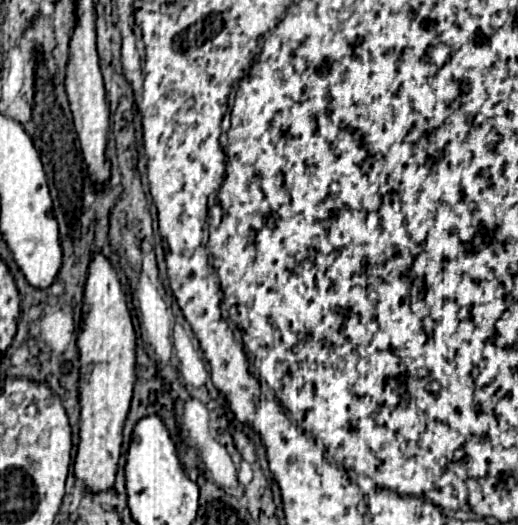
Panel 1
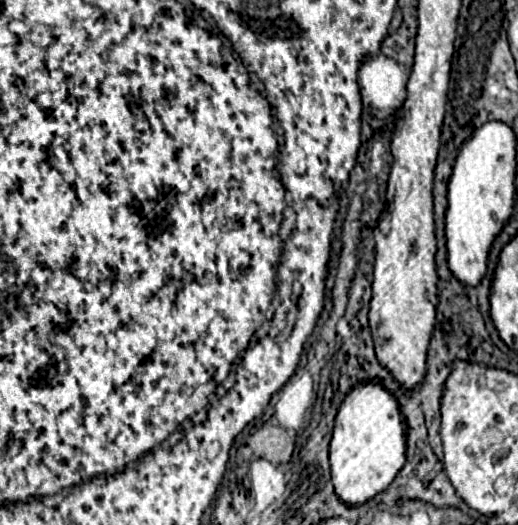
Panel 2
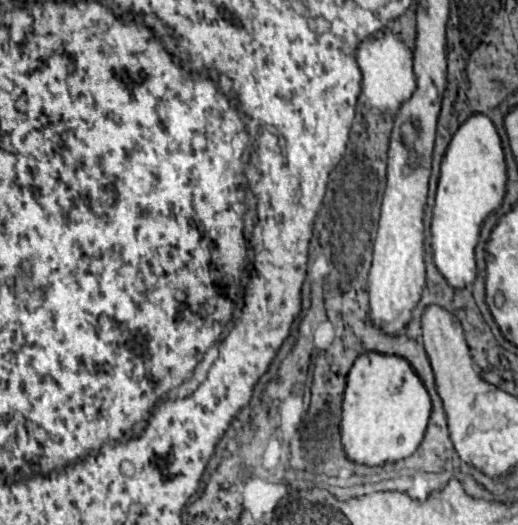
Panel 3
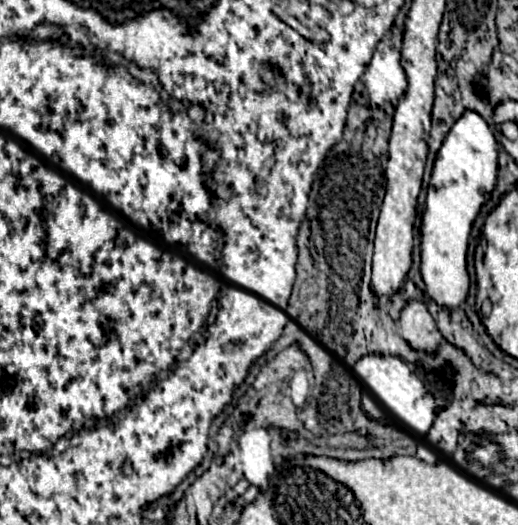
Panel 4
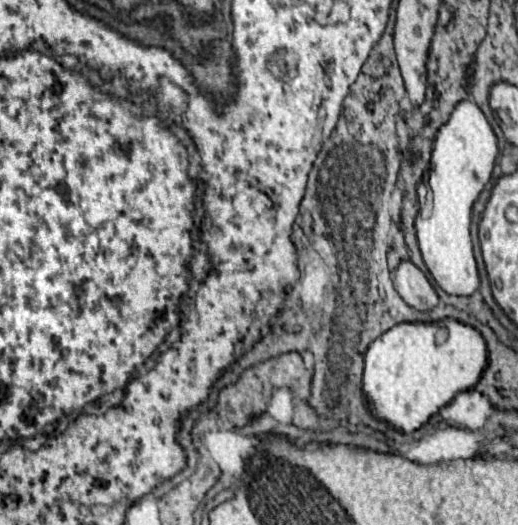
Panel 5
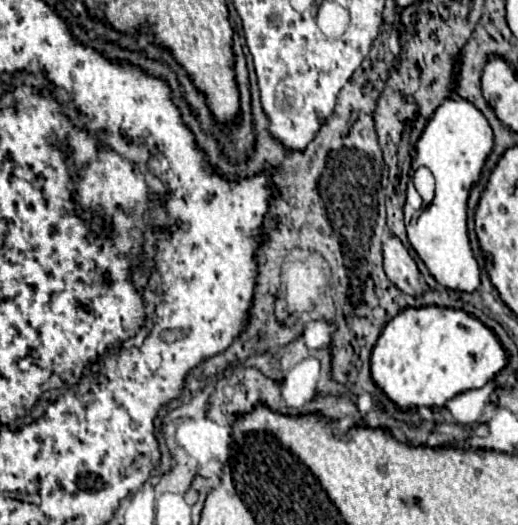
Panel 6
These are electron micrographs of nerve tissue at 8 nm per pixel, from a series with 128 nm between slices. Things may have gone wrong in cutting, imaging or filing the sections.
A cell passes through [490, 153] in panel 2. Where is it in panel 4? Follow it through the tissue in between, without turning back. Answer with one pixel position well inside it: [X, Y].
[466, 174]

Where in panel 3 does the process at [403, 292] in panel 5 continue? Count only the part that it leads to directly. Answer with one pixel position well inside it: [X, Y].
[491, 431]

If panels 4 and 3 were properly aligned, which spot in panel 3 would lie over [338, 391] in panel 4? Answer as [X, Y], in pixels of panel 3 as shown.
[330, 403]

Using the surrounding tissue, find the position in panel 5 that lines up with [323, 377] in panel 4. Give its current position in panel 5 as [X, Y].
[316, 388]

